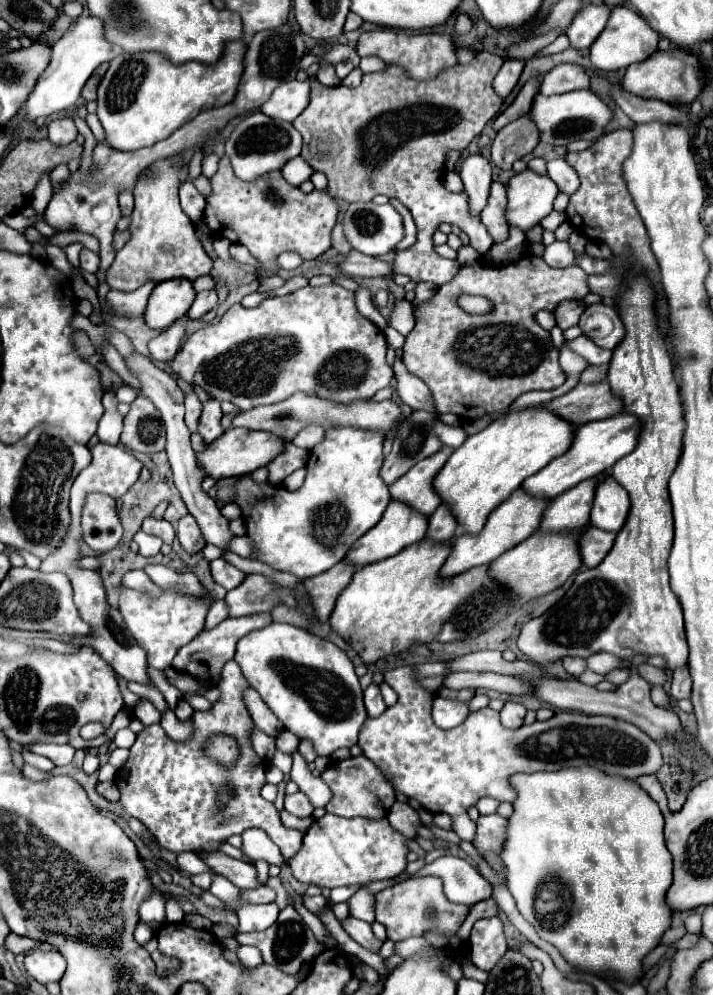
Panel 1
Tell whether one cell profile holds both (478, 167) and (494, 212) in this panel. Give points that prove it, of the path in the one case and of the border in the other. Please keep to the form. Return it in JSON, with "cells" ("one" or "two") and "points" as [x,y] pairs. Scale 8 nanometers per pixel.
{"cells":"two","points":[[480,217],[481,213],[484,211],[484,208],[487,206],[488,198],[490,197],[491,185],[495,179]]}

